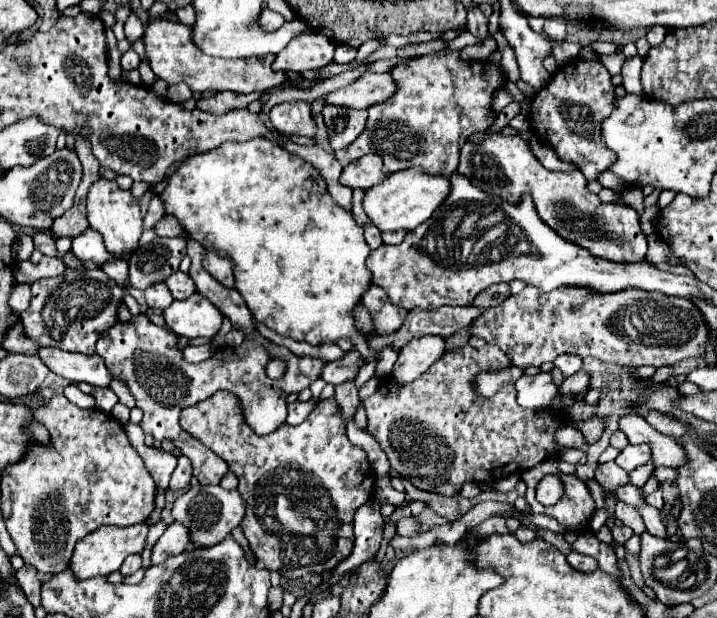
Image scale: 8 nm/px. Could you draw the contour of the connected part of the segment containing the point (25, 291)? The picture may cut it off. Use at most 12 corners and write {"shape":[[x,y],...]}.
{"shape":[[17,283],[10,307],[20,313],[30,303],[30,285]]}

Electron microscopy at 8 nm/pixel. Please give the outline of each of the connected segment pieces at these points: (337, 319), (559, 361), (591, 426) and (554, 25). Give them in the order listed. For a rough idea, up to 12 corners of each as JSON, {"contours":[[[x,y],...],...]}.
{"contours":[[[268,139],[190,157],[160,195],[232,257],[254,319],[350,339],[372,273],[320,171]],[[560,355],[554,365],[564,377],[580,371],[578,355]],[[600,417],[578,421],[574,425],[588,443],[600,437],[604,429]],[[547,19],[544,33],[552,41],[566,39],[566,25],[556,19]]]}

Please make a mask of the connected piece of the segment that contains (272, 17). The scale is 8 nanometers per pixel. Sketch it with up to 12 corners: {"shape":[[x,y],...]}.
{"shape":[[262,9],[258,25],[276,31],[286,19],[280,13]]}

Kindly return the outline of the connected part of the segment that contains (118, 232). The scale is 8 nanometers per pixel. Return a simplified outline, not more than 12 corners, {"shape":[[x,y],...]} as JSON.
{"shape":[[116,181],[88,191],[88,223],[112,255],[132,253],[142,215]]}

